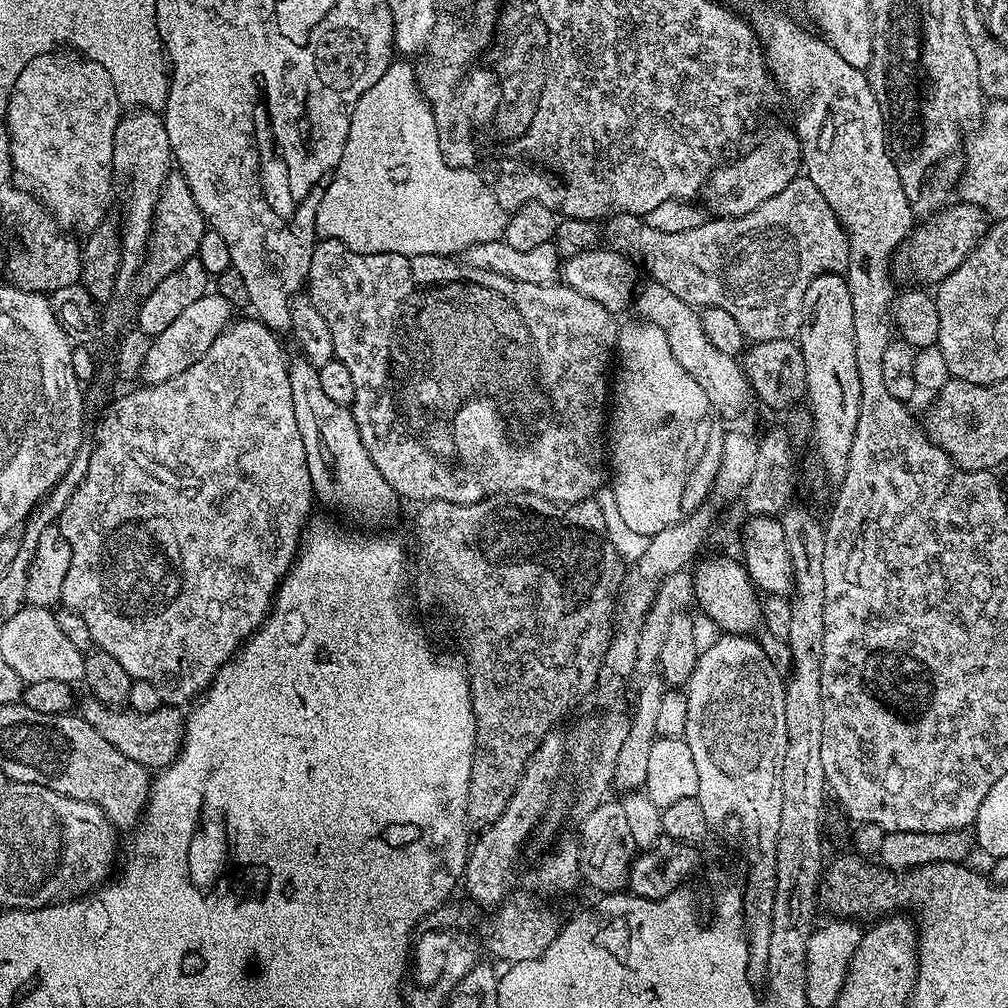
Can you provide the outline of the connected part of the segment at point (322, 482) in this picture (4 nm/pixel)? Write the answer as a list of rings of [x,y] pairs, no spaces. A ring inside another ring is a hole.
[[[303,358],[293,359],[288,366],[290,398],[294,398],[294,418],[298,418],[298,434],[306,446],[306,466],[310,470],[315,499],[328,508],[337,508],[342,515],[372,530],[375,524],[384,524],[396,512],[396,491],[378,474],[378,466],[362,446],[358,426],[351,407],[334,402],[322,390],[320,373]]]

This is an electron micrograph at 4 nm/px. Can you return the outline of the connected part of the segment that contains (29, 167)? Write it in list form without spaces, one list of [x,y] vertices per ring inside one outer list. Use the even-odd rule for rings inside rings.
[[[60,54],[39,56],[30,61],[22,74],[18,74],[8,95],[6,123],[12,166],[15,175],[29,184],[25,184],[29,189],[40,188],[39,195],[57,224],[73,233],[87,234],[109,215],[108,203],[114,200],[114,130],[122,115],[122,105],[114,90],[112,75],[104,67],[75,55],[56,55]]]

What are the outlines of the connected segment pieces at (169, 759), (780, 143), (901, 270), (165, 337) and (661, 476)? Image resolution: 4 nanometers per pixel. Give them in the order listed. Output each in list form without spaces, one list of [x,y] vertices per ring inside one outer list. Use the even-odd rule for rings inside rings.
[[[91,694],[85,695],[85,700],[78,704],[78,715],[110,746],[122,750],[126,758],[134,758],[142,767],[149,770],[159,770],[173,764],[180,747],[184,745],[184,721],[185,713],[176,706],[161,706],[149,713],[136,712],[135,709],[125,706],[122,708],[108,708],[102,702],[95,700]],[[181,712],[181,713],[180,713]]]
[[[791,127],[776,128],[773,132],[766,133],[741,160],[732,160],[729,164],[724,162],[713,168],[712,175],[708,177],[706,191],[703,193],[702,200],[705,200],[716,211],[713,213],[720,218],[750,214],[754,210],[758,210],[758,206],[762,206],[762,202],[774,198],[779,191],[784,190],[786,186],[790,186],[790,182],[797,179],[801,172],[802,157],[800,155],[799,138],[797,138],[795,131]]]
[[[953,203],[951,206],[941,208],[939,212],[932,213],[923,222],[917,223],[909,232],[907,240],[896,249],[890,261],[890,271],[897,281],[909,280],[907,283],[912,286],[939,285],[940,281],[945,280],[978,246],[980,239],[988,233],[990,227],[989,217],[977,204],[959,203],[956,205]]]
[[[205,294],[198,298],[198,302],[186,306],[186,310],[182,310],[182,314],[178,314],[178,318],[174,318],[174,322],[162,330],[162,334],[151,337],[150,350],[146,350],[146,362],[142,362],[139,379],[144,384],[161,384],[170,382],[170,378],[182,374],[182,370],[190,370],[190,366],[194,366],[194,362],[198,362],[202,354],[210,350],[214,338],[221,336],[228,327],[228,312],[230,306],[226,298],[215,294]]]
[[[647,322],[639,323],[634,328],[621,327],[618,332],[618,364],[620,360],[620,369],[617,372],[615,369],[614,383],[610,388],[610,415],[606,420],[606,460],[610,465],[610,487],[618,504],[618,514],[622,514],[622,519],[626,526],[630,526],[635,533],[651,538],[666,527],[679,524],[685,515],[684,495],[688,492],[688,459],[692,456],[692,452],[688,447],[691,446],[692,440],[688,436],[680,435],[691,424],[696,424],[699,420],[706,419],[708,412],[710,413],[710,405],[706,398],[706,390],[702,390],[702,386],[698,386],[698,382],[694,382],[694,378],[690,378],[690,374],[686,369],[678,366],[678,358],[674,358],[670,346],[666,342],[666,334],[662,334],[662,330],[658,326]]]

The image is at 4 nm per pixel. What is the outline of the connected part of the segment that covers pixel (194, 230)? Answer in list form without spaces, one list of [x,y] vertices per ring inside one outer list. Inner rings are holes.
[[[170,174],[160,191],[156,203],[156,213],[152,219],[152,231],[148,233],[148,246],[144,250],[144,258],[136,271],[134,287],[137,297],[149,296],[166,278],[166,274],[174,274],[182,262],[196,259],[198,242],[202,242],[202,234],[206,231],[204,215],[194,202],[194,194],[190,194],[190,186],[186,186],[186,178],[179,174]]]

